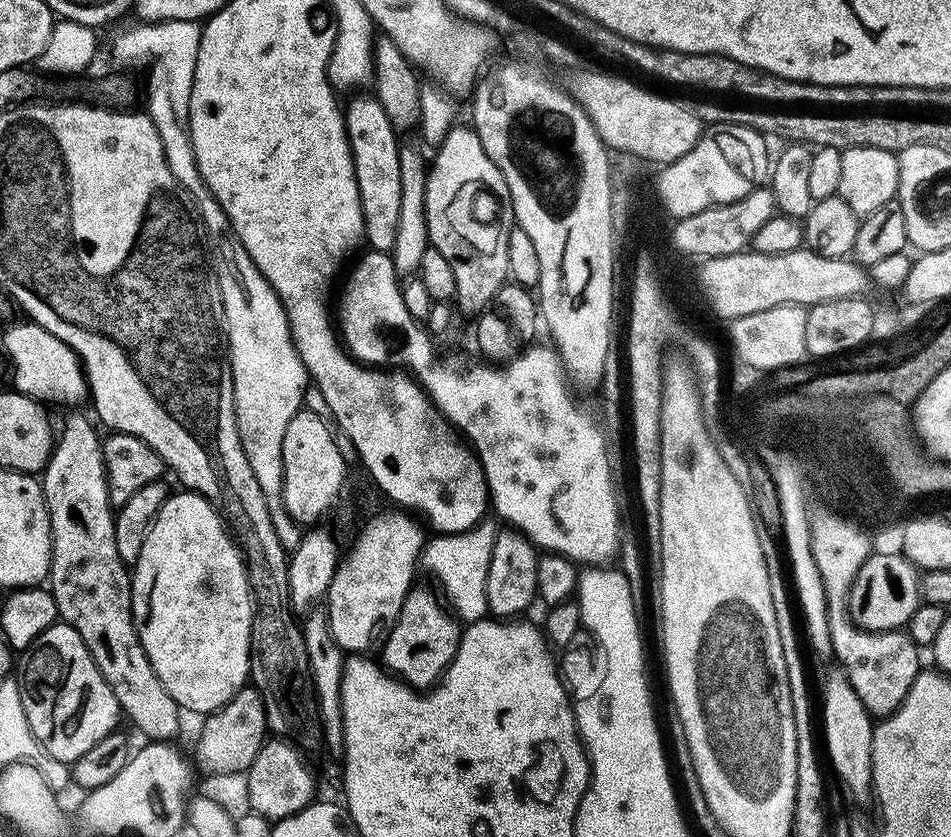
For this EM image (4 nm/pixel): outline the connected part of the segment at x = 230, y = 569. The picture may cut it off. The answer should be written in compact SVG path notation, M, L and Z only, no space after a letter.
M184 490L181 493L181 496L169 495L167 502L162 506L162 510L157 514L156 521L152 523L152 529L148 532L138 562L134 566L134 575L131 577L133 618L136 624L139 625L141 645L144 647L146 655L149 656L150 665L156 671L165 690L173 696L185 713L204 712L203 714L211 714L224 708L249 683L252 675L254 601L252 599L252 587L248 581L248 566L244 563L244 558L240 555L240 549L235 539L230 535L220 513L212 507L209 500L203 500L195 492Z

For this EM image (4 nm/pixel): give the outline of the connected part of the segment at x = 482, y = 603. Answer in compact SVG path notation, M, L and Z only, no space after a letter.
M485 520L472 531L462 535L436 536L425 546L421 567L425 568L440 582L447 603L455 617L463 623L475 624L489 615L486 598L486 580L489 577L490 561L497 544L499 529L491 520Z

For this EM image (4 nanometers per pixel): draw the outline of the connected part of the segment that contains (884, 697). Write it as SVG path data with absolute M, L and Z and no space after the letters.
M854 625L852 632L838 632L832 635L835 659L840 659L839 667L848 675L850 686L854 686L854 694L862 700L874 718L887 718L897 712L906 702L906 694L910 686L919 678L922 671L920 665L921 649L916 647L907 631L888 632L888 638L870 638L870 632Z

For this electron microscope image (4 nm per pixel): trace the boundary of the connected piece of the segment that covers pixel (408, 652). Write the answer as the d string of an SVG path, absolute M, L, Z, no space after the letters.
M413 587L402 607L400 620L382 644L383 667L411 689L432 690L441 683L462 648L461 625L437 596L428 588Z

